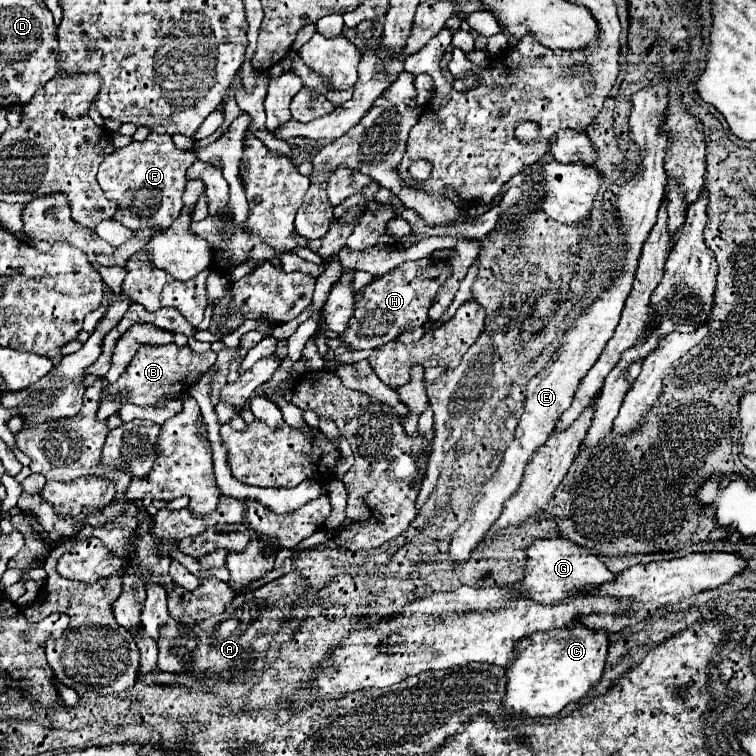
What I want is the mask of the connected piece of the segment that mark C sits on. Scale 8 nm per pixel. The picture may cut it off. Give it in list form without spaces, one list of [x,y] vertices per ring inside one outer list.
[[[580,621],[574,627],[532,633],[516,645],[516,659],[508,665],[508,685],[504,697],[506,713],[520,713],[530,717],[558,715],[568,703],[584,699],[590,689],[600,683],[606,657],[608,633],[590,629]]]

